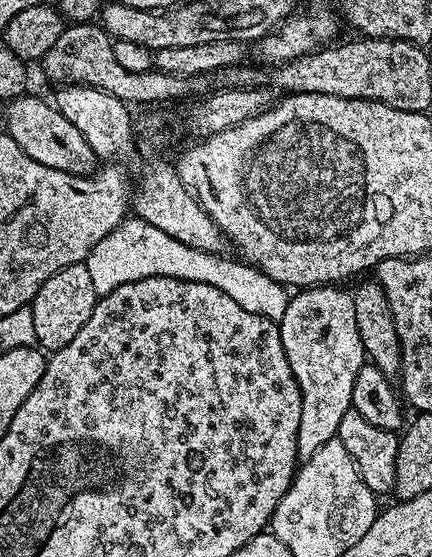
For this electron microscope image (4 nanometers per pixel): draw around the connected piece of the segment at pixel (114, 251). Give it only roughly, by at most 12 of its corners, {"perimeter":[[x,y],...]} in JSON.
{"perimeter":[[125,218],[86,263],[97,297],[142,278],[214,286],[279,322],[289,289]]}

